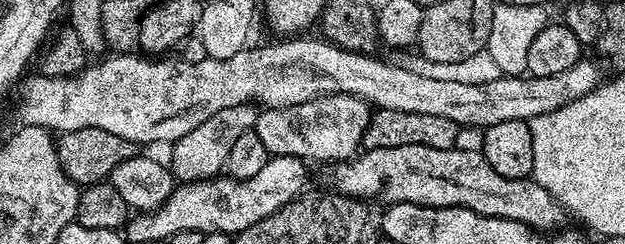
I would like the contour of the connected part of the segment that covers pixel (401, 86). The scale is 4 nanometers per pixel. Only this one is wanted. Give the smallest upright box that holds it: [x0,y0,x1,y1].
[16,36,602,144]

